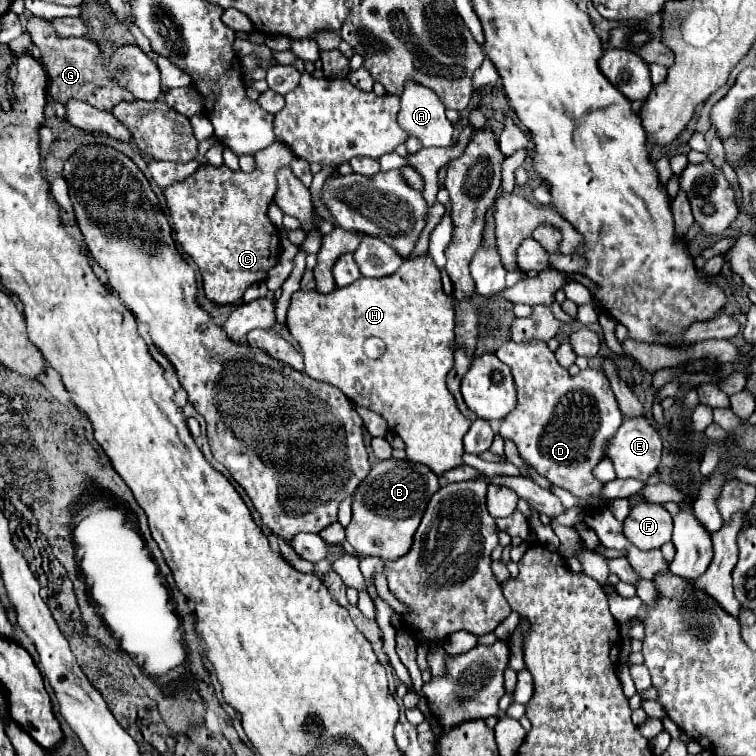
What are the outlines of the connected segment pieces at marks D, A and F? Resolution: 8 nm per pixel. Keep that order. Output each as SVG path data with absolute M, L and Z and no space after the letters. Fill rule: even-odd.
M508 339L496 351L496 357L512 369L518 391L516 409L504 419L500 435L512 439L520 457L552 485L568 489L572 495L584 499L588 507L598 507L602 483L594 479L592 469L604 457L606 441L624 421L604 373L588 367L572 377L554 359L546 341L540 339L522 343Z
M408 81L400 95L398 125L410 135L420 139L424 147L450 147L452 123L444 115L444 105L432 89Z
M640 503L626 517L624 535L642 551L660 549L672 537L672 517L662 505Z

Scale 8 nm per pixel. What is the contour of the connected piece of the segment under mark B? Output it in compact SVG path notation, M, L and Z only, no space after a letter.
M380 461L358 485L352 505L352 521L346 527L346 539L358 557L400 559L412 547L412 537L420 525L430 497L440 489L438 475L426 465L408 461Z

